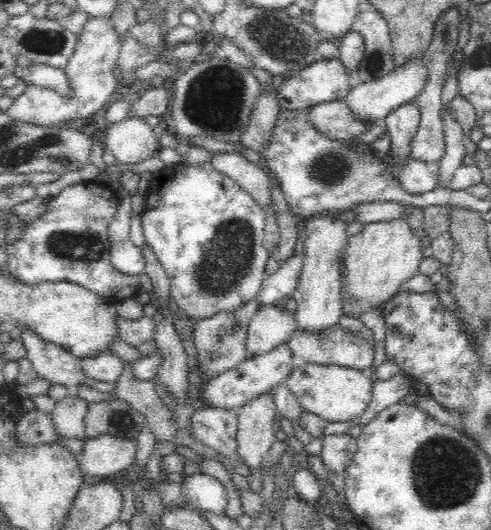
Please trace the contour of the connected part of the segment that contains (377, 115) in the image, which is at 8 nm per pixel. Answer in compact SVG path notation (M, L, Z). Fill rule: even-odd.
M413 59L407 65L395 68L389 75L385 74L379 79L365 83L354 81L348 96L344 100L347 102L347 108L351 111L352 117L355 117L356 121L368 127L384 125L391 111L397 110L400 105L407 104L417 97L425 85L426 79L426 63Z

